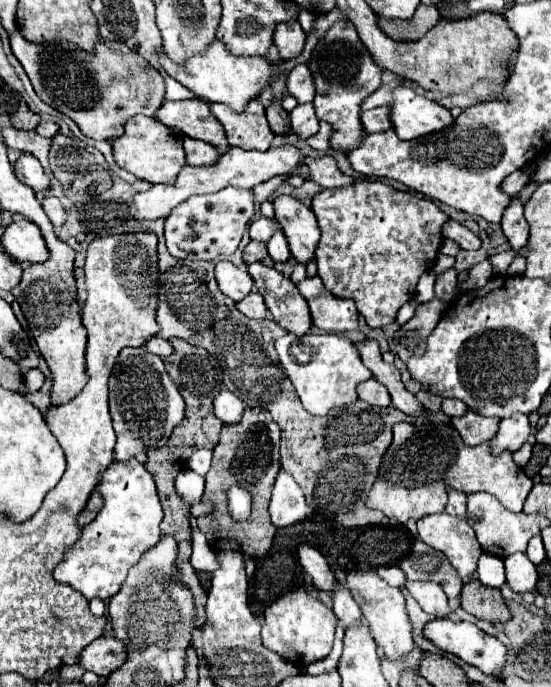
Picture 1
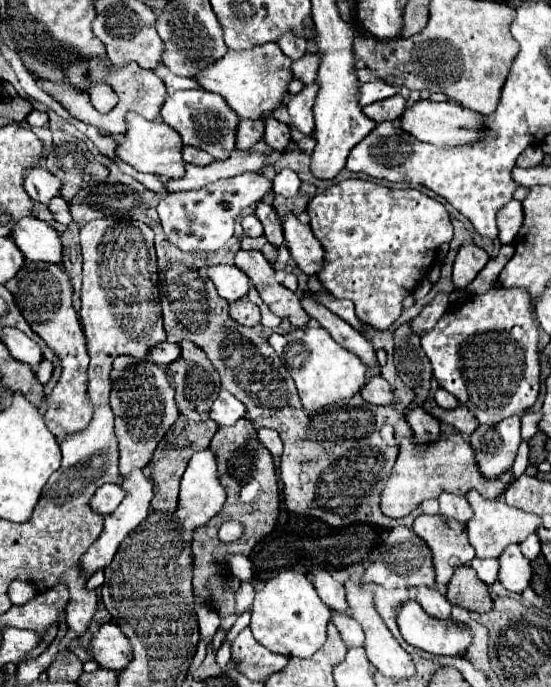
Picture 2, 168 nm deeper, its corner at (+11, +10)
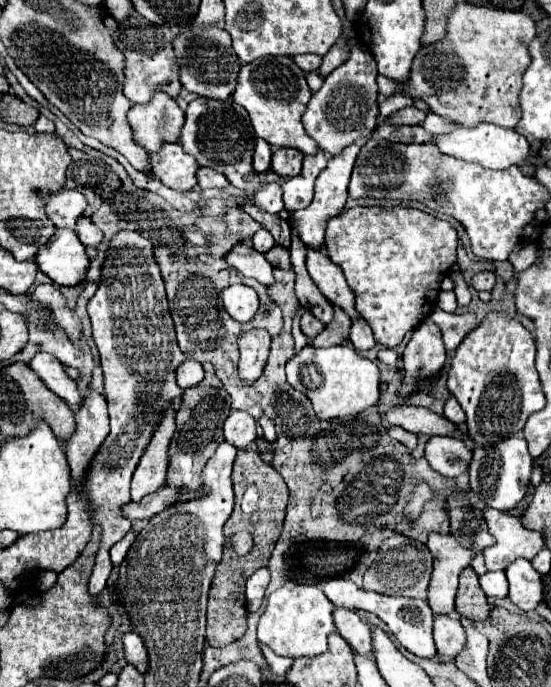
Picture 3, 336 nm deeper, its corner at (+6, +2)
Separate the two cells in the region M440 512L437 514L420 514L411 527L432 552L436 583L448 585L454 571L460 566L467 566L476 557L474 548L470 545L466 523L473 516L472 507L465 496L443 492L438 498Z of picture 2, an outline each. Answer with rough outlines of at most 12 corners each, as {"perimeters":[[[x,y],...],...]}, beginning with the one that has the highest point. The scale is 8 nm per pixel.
{"perimeters":[[[443,492],[441,516],[468,523],[472,507],[465,496]],[[420,514],[411,527],[432,552],[436,583],[476,557],[466,525]]]}

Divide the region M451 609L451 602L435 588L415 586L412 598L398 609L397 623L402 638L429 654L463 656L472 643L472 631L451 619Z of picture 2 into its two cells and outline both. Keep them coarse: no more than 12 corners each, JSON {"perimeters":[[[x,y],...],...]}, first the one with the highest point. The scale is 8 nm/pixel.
{"perimeters":[[[418,585],[412,598],[436,619],[451,619],[452,604],[435,588]],[[413,598],[397,613],[408,644],[429,654],[463,656],[472,631],[436,619]]]}

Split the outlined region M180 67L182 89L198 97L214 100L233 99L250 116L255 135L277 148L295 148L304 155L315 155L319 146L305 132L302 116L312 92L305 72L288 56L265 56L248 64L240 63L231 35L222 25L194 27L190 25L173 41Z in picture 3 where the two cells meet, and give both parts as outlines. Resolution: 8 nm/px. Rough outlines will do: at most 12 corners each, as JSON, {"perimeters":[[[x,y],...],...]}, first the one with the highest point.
{"perimeters":[[[222,25],[173,41],[182,89],[230,100],[242,63]],[[288,56],[243,64],[232,99],[255,135],[315,155],[312,92]]]}

